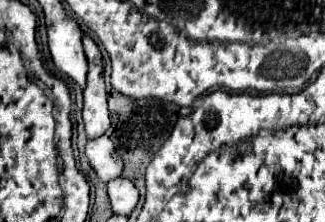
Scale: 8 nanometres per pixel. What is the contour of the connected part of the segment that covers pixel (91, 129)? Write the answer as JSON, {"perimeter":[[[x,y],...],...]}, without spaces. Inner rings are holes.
{"perimeter":[[[85,35],[83,37],[85,55],[89,61],[87,73],[87,87],[83,91],[85,105],[83,105],[83,123],[87,139],[95,139],[105,135],[109,129],[109,111],[107,111],[107,89],[103,81],[103,57],[95,41]]]}

